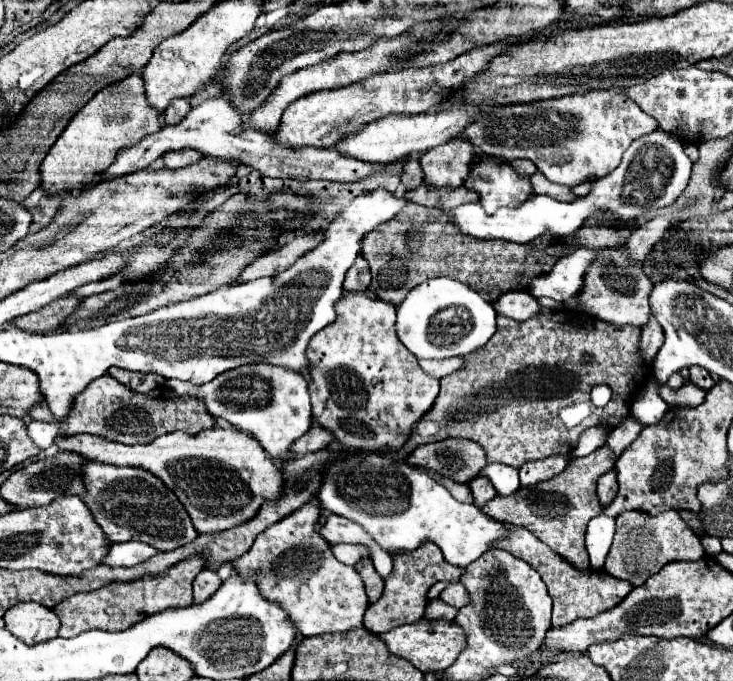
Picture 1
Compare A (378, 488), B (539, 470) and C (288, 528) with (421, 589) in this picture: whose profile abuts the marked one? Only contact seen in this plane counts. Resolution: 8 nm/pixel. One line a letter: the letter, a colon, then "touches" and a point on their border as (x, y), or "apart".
A: touches (419, 547)
B: apart
C: touches (363, 614)

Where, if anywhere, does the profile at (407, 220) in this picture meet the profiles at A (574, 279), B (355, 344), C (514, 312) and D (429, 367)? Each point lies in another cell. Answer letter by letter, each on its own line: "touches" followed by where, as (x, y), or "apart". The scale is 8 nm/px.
A: touches (546, 272)
B: touches (381, 298)
C: touches (508, 292)
D: apart

